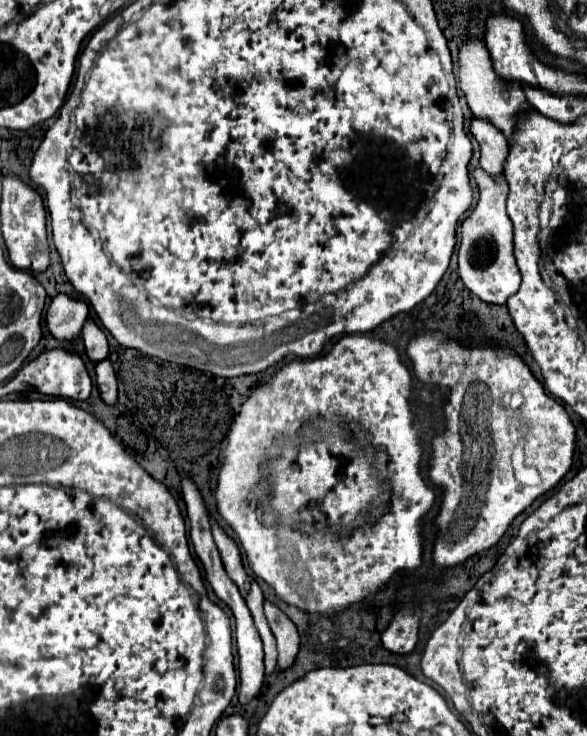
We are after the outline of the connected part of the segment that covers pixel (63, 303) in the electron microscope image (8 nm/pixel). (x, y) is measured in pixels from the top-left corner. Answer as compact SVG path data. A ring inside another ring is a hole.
M59 294L47 308L45 324L55 340L75 342L81 336L87 318L89 306L83 300L73 300L67 294Z

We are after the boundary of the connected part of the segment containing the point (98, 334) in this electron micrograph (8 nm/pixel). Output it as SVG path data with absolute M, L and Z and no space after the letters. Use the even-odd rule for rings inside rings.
M89 320L85 324L85 330L83 330L83 342L85 342L85 352L89 356L89 360L93 360L95 364L105 360L107 354L109 354L109 346L107 346L107 338L103 334L103 330L93 322Z

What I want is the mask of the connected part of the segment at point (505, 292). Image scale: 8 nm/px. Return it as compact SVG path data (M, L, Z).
M475 170L473 178L479 184L479 202L471 216L461 226L459 246L459 276L463 284L487 304L503 306L507 298L519 290L521 274L513 256L513 226L505 212L505 200L509 194L507 182L493 182L483 170Z

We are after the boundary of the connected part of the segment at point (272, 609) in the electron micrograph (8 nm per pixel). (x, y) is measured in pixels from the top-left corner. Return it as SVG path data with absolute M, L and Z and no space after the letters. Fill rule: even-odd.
M265 602L265 616L269 622L269 628L277 640L277 668L279 672L293 666L297 652L299 652L299 634L295 624L271 602Z

